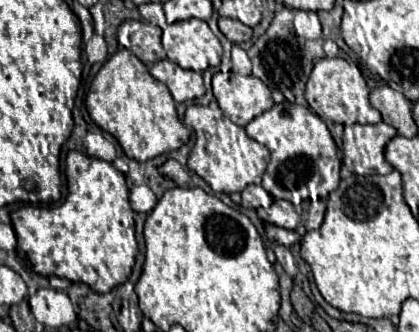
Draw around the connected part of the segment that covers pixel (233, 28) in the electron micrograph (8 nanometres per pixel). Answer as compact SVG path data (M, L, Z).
M221 17L221 19L219 19L219 31L221 31L231 43L243 43L243 41L249 41L249 39L251 39L251 27L243 25L241 21L235 21L235 19L225 19L225 17Z

